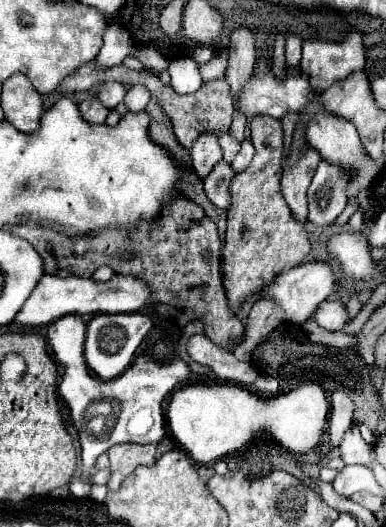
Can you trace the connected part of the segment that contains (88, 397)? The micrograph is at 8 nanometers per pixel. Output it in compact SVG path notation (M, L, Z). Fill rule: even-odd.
M153 354L137 356L135 362L115 380L99 380L85 368L85 364L67 366L61 384L57 386L57 396L67 404L73 426L77 428L79 434L83 450L83 476L87 478L87 472L95 464L97 456L107 452L115 444L161 442L165 438L165 420L161 402L177 386L185 384L189 376L191 370L181 358L171 356L165 360L157 360L153 358Z

